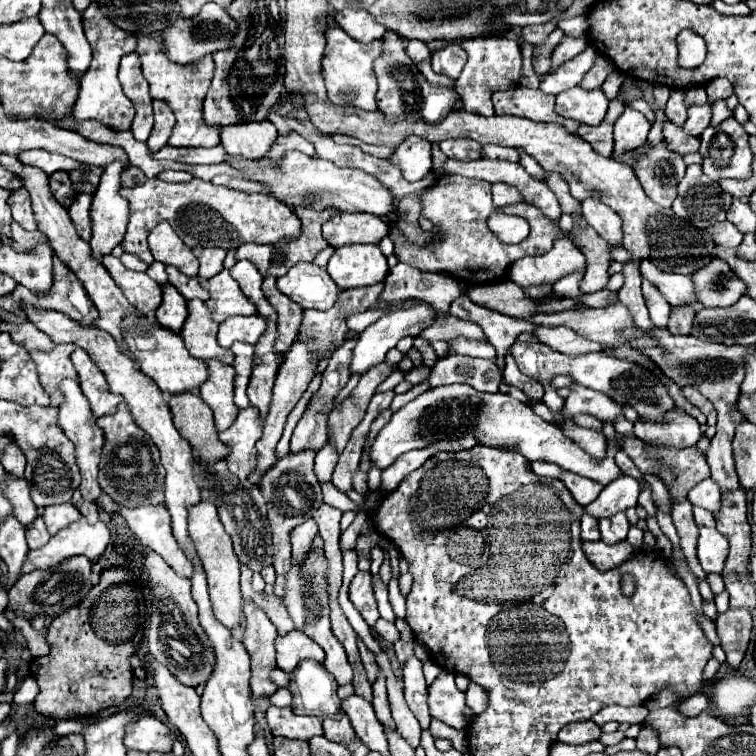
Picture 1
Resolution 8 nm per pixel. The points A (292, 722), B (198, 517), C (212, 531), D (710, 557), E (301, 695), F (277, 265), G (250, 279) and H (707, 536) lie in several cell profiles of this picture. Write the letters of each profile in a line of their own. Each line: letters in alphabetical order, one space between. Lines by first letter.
A
B C
D H
E
F
G

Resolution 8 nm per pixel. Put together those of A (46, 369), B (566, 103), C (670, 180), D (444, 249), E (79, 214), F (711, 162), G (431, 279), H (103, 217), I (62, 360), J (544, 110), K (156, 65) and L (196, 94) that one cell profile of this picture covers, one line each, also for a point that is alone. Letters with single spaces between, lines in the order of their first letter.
A I
B
C
D
E
F
G
H
J
K L

